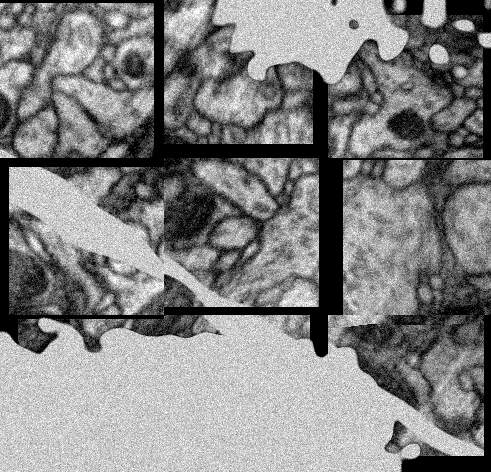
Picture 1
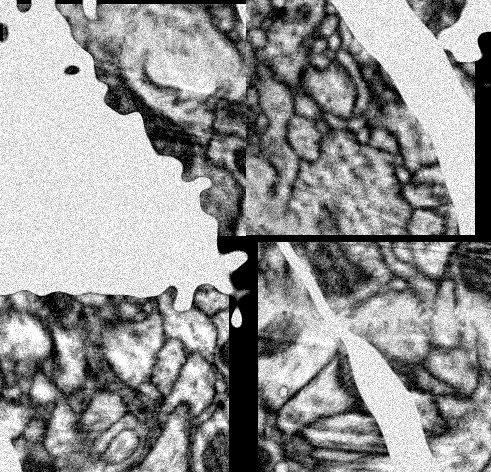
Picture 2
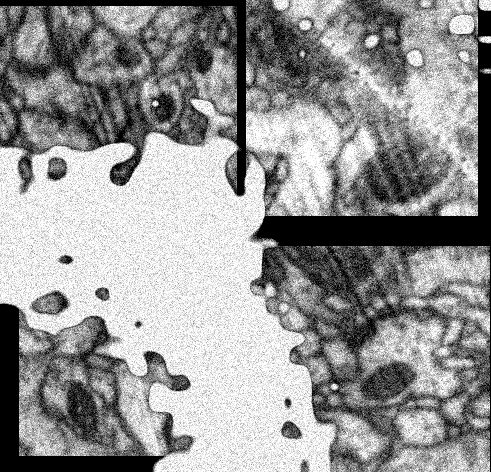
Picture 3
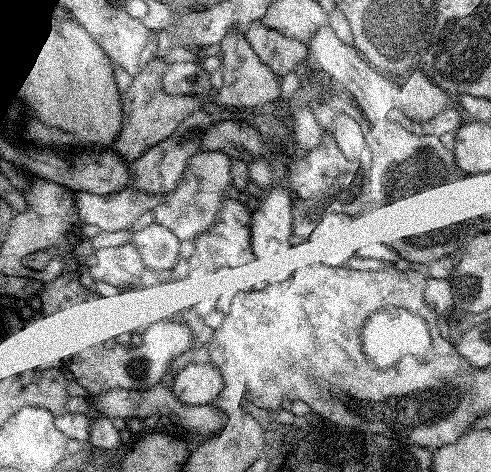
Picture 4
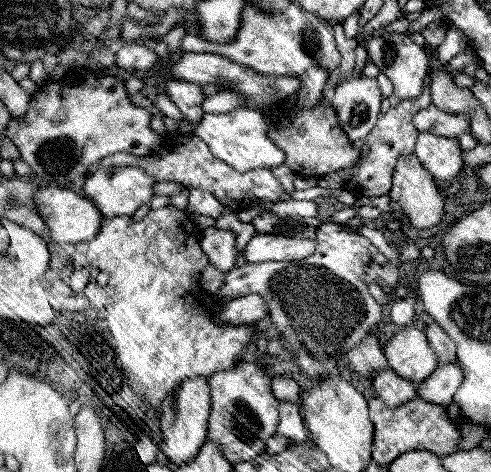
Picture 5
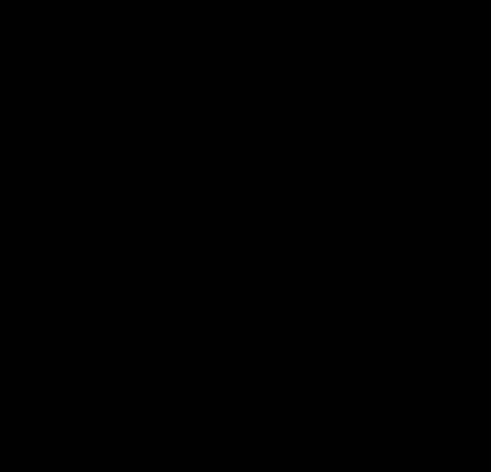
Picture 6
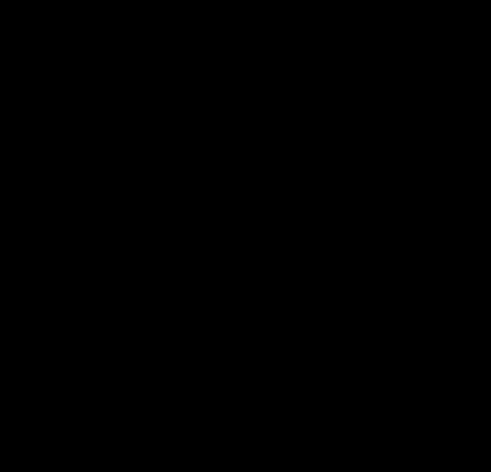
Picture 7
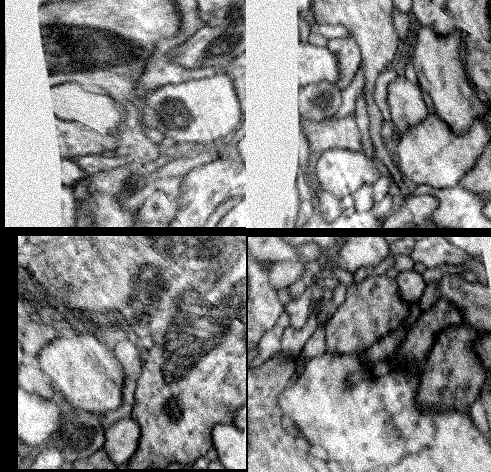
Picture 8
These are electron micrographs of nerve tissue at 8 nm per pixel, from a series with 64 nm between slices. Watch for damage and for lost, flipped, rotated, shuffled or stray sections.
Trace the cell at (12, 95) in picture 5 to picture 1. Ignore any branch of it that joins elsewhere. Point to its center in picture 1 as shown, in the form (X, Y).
(446, 120)

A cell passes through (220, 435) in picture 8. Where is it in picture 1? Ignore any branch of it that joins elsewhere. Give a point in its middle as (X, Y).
(247, 192)

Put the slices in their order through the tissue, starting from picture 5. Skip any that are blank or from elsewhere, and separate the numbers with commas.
5, 3, 1, 4, 2, 8

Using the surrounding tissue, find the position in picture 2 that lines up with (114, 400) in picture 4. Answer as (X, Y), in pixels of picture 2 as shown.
(262, 71)

